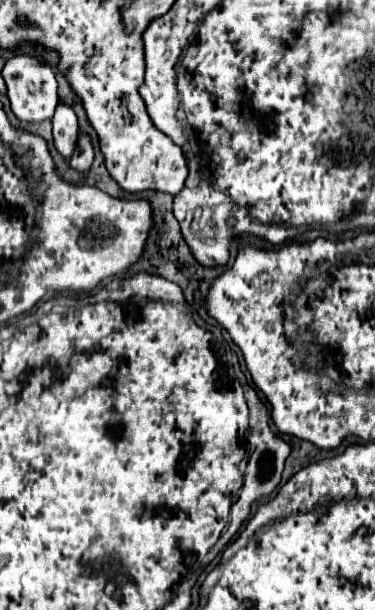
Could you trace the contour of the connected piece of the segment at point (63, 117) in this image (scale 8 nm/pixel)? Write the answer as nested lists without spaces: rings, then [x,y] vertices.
[[[60,101],[52,117],[52,123],[54,123],[54,145],[62,157],[70,159],[78,137],[78,117],[66,103]]]

